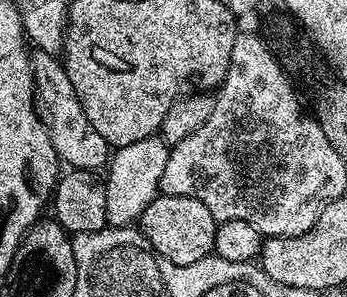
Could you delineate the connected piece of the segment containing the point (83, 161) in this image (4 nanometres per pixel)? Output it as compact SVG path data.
M33 49L31 55L36 113L50 136L50 144L54 144L57 158L65 167L74 170L103 171L109 164L109 144L102 140L99 132L94 132L94 124L86 120L86 112L82 112L82 104L78 104L74 84L70 84L70 76L66 76L63 61L55 54L47 54L37 49Z

